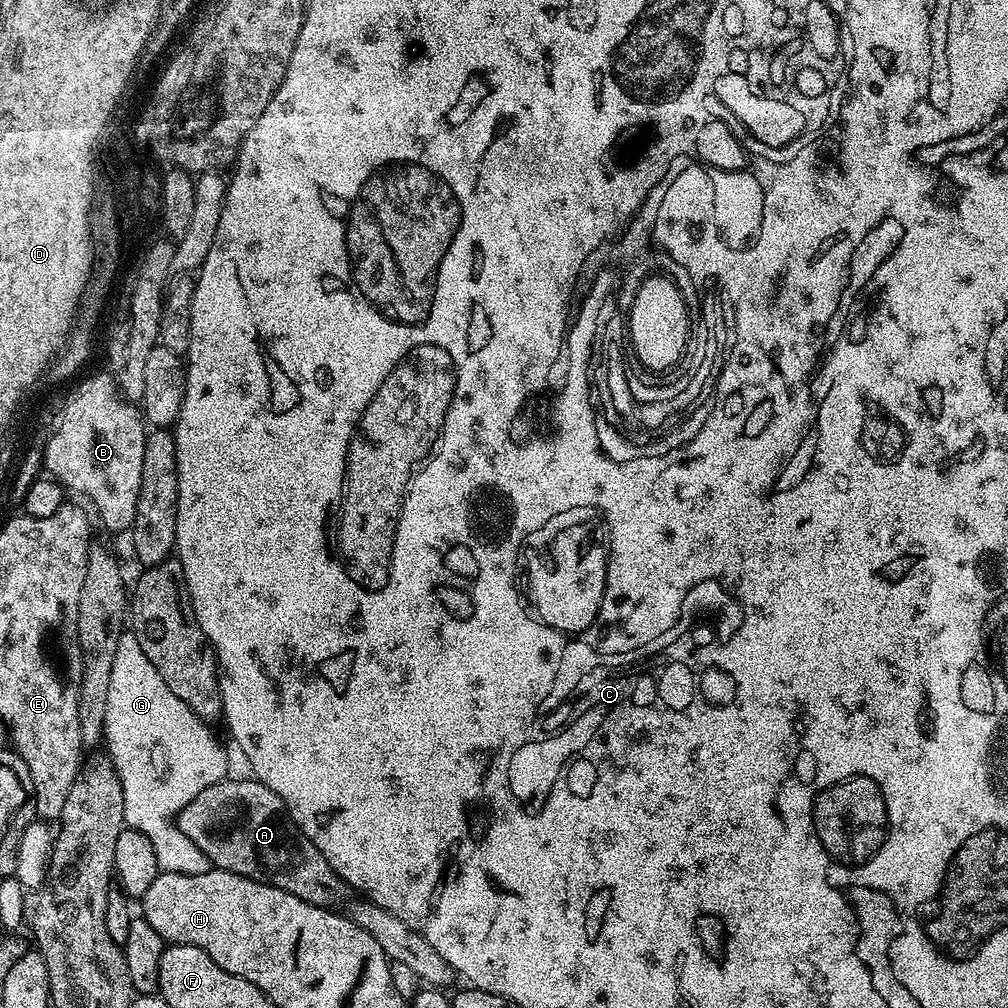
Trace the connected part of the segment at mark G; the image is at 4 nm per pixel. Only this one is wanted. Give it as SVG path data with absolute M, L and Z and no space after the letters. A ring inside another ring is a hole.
M126 630L118 638L114 667L110 669L110 690L106 706L103 739L108 740L107 755L111 756L122 782L124 824L150 838L161 872L206 874L210 865L202 850L188 848L188 841L175 826L179 812L200 789L200 729L206 721L154 670L154 662L142 654L138 638Z

